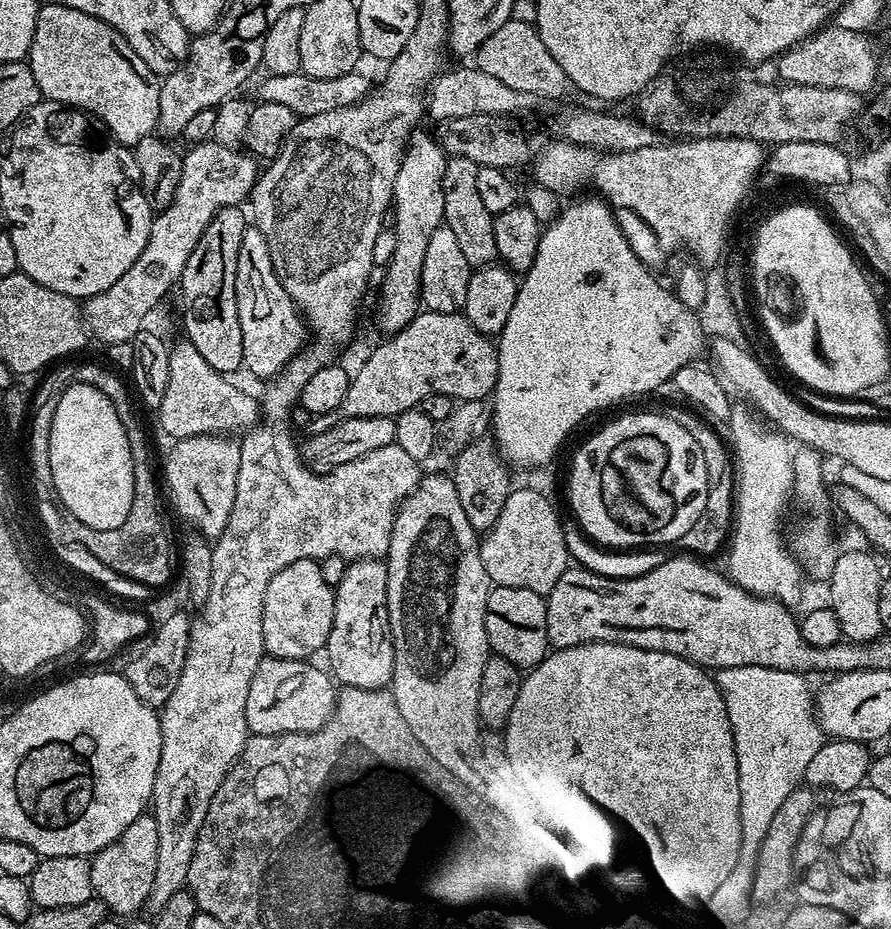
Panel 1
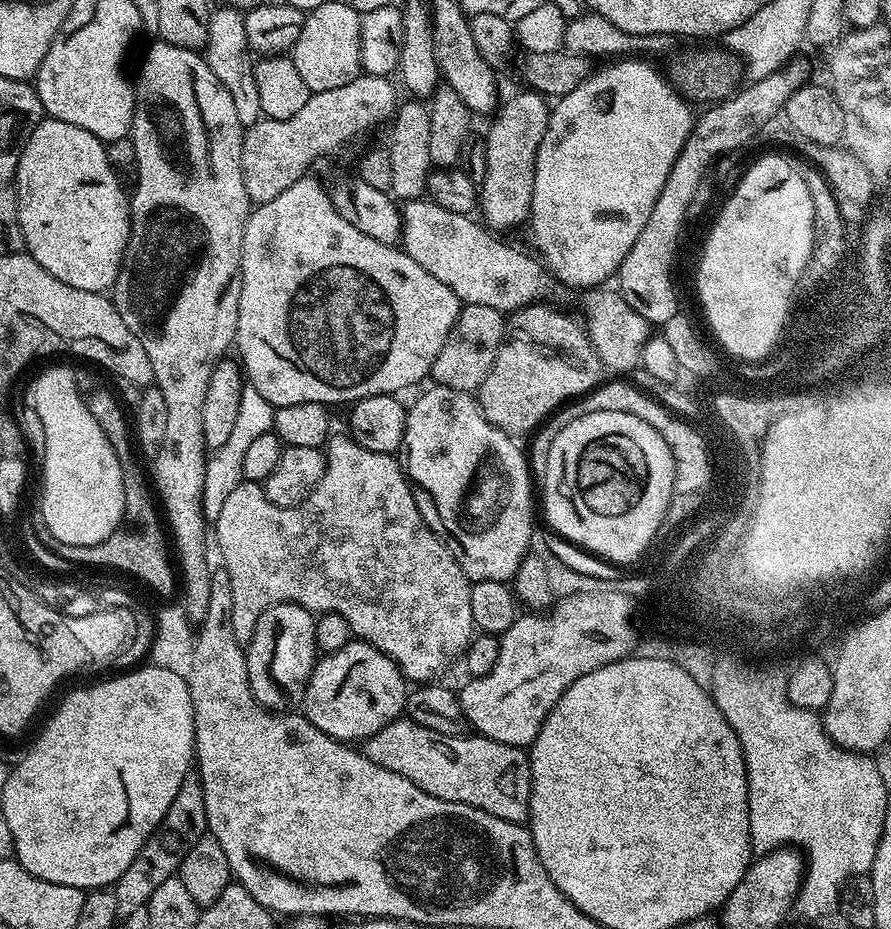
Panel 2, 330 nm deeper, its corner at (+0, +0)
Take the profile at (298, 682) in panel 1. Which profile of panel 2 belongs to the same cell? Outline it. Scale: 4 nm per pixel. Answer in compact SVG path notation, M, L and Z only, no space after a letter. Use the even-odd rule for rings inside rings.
M401 718L363 741L362 751L370 762L402 774L414 782L418 790L434 794L434 798L442 798L442 802L469 804L506 822L524 824L527 821L532 775L525 749L494 742L479 734L438 734L438 730L426 730L426 726L418 726L418 722Z

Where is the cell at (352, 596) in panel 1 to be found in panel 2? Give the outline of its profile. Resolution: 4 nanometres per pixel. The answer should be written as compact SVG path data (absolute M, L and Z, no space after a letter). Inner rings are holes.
M352 638L341 649L321 655L304 691L302 714L320 732L341 742L363 742L405 715L409 681L386 653Z

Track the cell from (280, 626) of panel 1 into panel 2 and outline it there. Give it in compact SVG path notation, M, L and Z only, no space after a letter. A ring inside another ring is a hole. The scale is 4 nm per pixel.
M275 604L265 610L262 618L258 618L258 626L254 626L254 634L246 645L246 670L254 698L268 711L288 714L293 711L291 708L299 709L303 705L304 691L318 659L315 642L316 619L301 604Z

